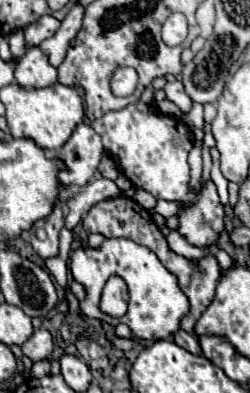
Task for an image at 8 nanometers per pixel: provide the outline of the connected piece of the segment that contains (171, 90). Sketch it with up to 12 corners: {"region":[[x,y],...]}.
{"region":[[169,81],[165,95],[183,117],[191,111],[193,101],[183,91],[181,81]]}

